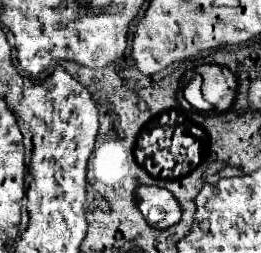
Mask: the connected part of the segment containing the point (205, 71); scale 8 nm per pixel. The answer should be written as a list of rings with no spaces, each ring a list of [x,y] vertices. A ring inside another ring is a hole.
[[[198,66],[202,76],[202,96],[214,106],[216,112],[226,112],[236,96],[236,76],[224,66]]]

